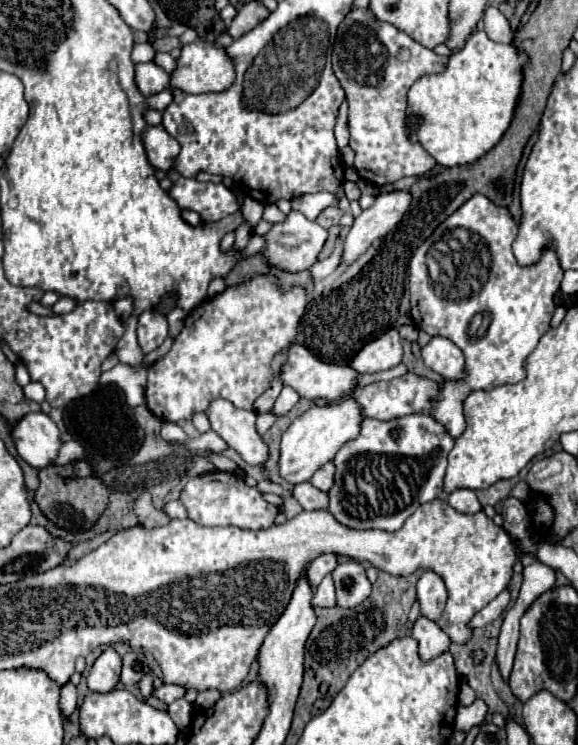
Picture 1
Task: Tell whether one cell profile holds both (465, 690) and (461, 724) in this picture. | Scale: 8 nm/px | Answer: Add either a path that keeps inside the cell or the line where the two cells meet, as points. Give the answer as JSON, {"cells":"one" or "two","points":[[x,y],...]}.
{"cells":"two","points":[[457,705],[468,707],[470,706],[470,704],[473,704],[477,699]]}

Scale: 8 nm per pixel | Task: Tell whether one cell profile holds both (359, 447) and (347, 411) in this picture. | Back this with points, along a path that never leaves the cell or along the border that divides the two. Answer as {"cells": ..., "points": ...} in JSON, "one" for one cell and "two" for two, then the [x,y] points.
{"cells":"two","points":[[332,461],[338,450],[346,442],[354,440],[354,438],[359,436],[363,417]]}

